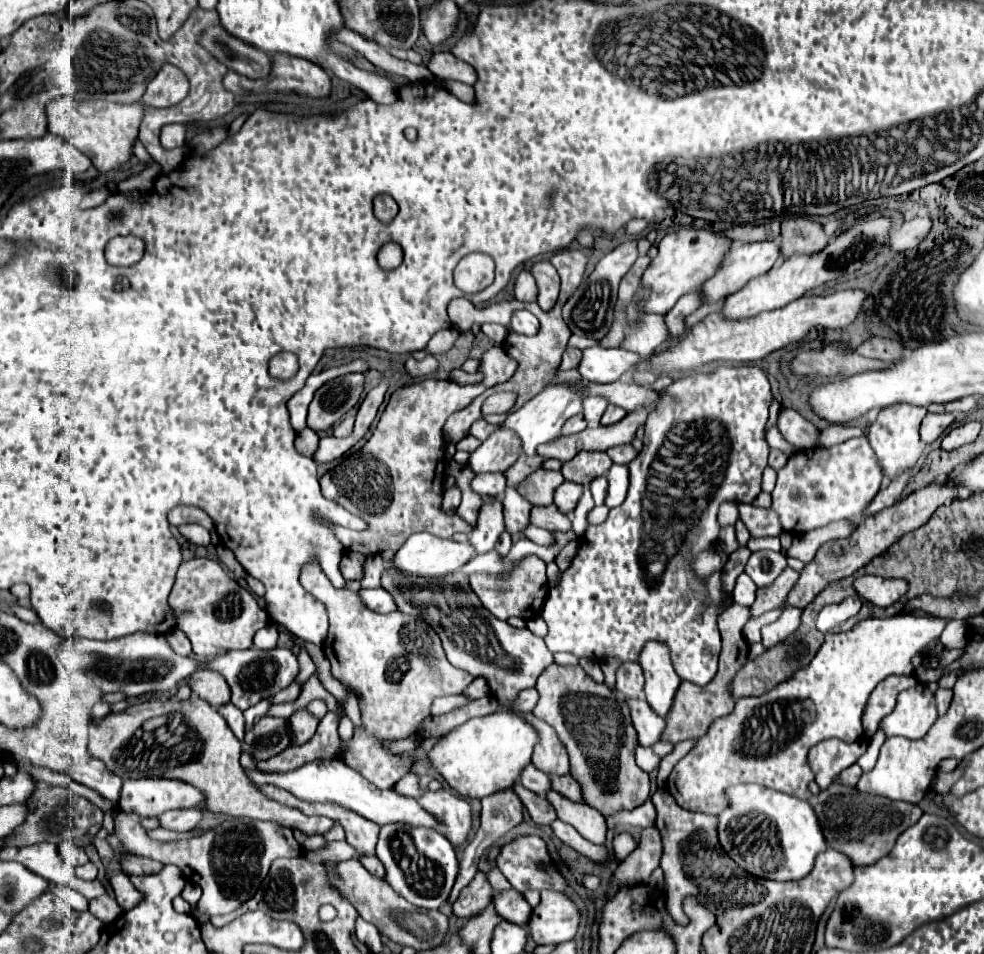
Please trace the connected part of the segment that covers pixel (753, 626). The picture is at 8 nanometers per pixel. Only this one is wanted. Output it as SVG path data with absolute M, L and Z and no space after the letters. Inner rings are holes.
M783 606L777 608L777 610L765 612L765 614L761 614L761 616L751 616L749 622L747 622L745 628L743 628L743 636L747 638L747 642L749 642L749 644L753 644L753 642L761 642L761 628L763 628L765 624L773 622L775 616L781 616L781 612L783 612Z

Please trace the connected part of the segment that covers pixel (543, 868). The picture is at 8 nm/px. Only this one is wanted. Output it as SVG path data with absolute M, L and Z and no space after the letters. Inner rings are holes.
M521 836L521 838L505 844L495 862L497 862L497 868L503 872L503 876L509 880L509 884L519 892L525 892L529 888L563 892L567 888L567 882L557 872L551 856L547 852L547 846L539 836Z

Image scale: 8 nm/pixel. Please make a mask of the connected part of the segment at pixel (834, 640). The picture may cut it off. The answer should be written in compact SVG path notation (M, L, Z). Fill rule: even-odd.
M897 614L893 618L869 618L857 622L851 630L839 634L825 634L825 642L819 648L813 662L793 674L793 678L777 684L763 696L739 698L735 710L723 718L717 718L707 734L697 738L697 744L683 756L667 778L667 790L677 804L691 812L719 814L725 808L725 790L735 784L755 782L773 790L781 790L795 798L809 800L809 782L813 772L807 766L807 752L815 744L827 738L841 738L845 742L857 742L863 736L861 718L873 688L891 674L913 674L911 658L921 654L931 640L937 640L947 626L943 618L915 618Z

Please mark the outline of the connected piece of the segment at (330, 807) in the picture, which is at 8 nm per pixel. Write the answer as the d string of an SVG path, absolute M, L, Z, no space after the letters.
M265 784L259 788L265 796L293 806L297 810L301 810L307 816L327 816L331 820L339 820L339 824L343 826L349 844L359 852L359 854L375 854L375 844L377 844L377 834L379 834L379 826L367 818L361 818L359 814L355 814L353 810L347 810L335 802L305 802L295 798L293 794L287 794L285 790L279 790L273 784Z

